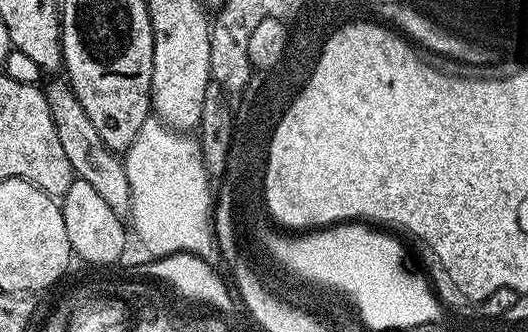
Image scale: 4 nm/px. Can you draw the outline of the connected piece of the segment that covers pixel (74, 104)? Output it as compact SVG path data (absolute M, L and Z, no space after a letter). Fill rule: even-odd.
M53 77L49 84L44 84L45 100L55 121L55 133L59 133L59 142L63 145L63 153L67 153L67 161L71 161L73 174L78 179L87 181L98 191L99 197L111 205L116 215L125 217L129 214L129 186L125 164L119 158L118 152L109 148L99 137L87 113L83 113L83 105L69 88L68 82L61 77Z

